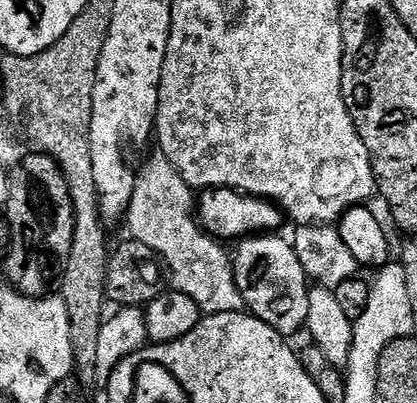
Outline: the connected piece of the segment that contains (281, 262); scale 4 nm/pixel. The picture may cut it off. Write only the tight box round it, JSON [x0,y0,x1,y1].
[233,233,309,336]

